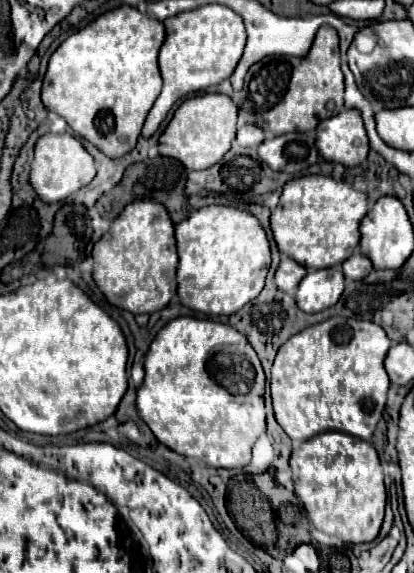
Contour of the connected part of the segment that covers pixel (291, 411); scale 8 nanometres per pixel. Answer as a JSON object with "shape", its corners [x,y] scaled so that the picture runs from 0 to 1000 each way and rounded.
{"shape":[[[800,555],[698,590],[655,642],[655,695],[674,743],[713,775],[790,750],[896,768],[935,702],[940,656],[925,628],[940,607],[944,593],[920,569],[853,555]]]}

